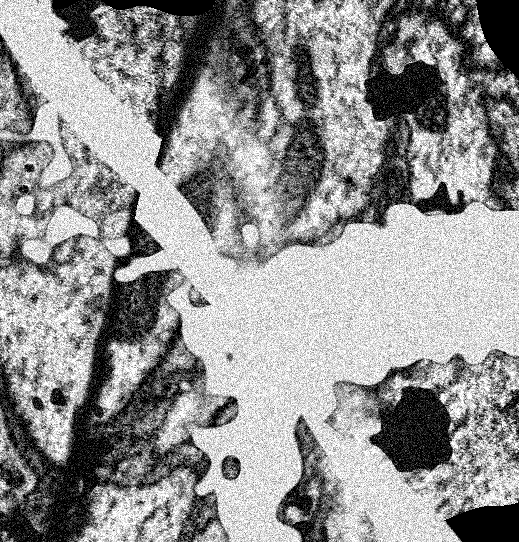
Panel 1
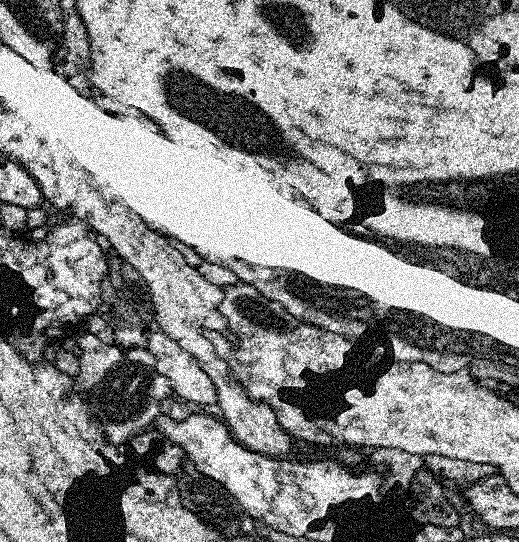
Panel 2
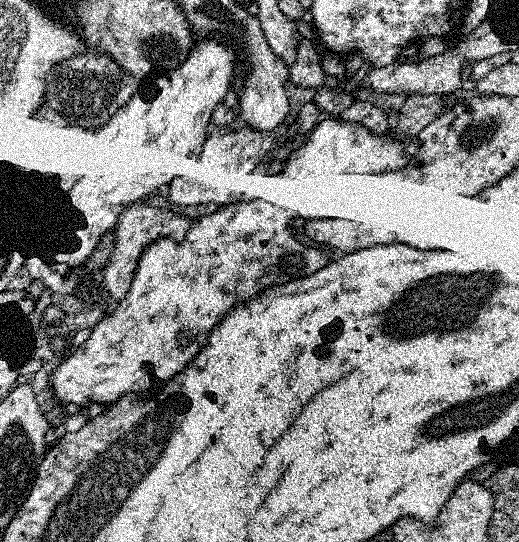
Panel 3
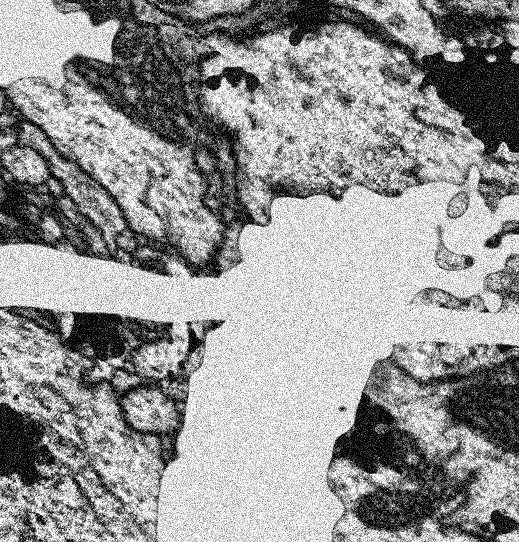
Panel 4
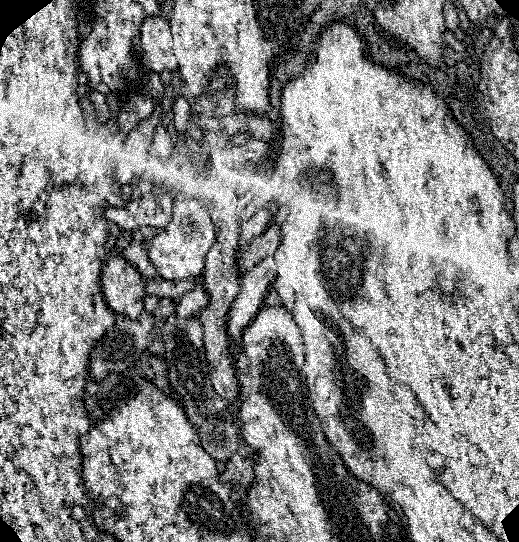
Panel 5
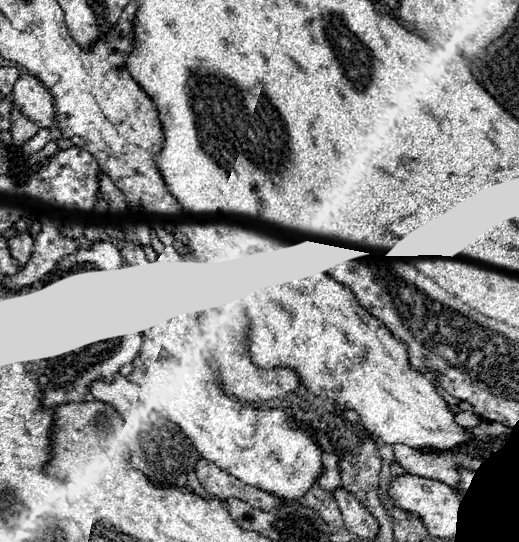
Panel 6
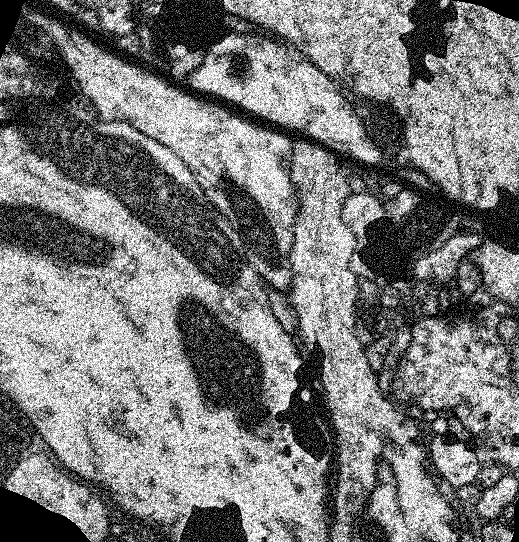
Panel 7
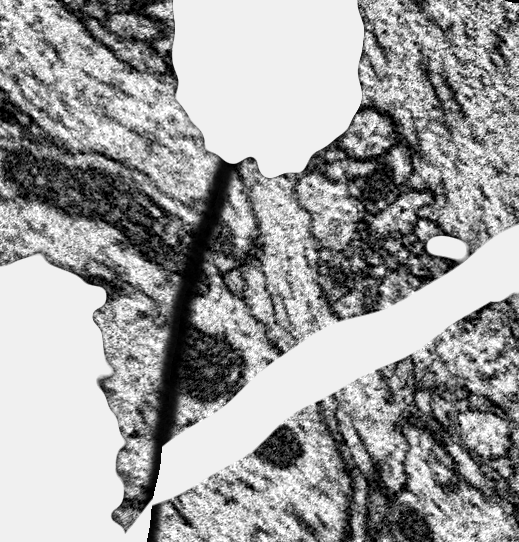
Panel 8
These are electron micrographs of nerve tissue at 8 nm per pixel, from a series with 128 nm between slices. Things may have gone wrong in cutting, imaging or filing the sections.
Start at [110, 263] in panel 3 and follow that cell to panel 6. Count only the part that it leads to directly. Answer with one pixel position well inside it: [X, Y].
[231, 355]

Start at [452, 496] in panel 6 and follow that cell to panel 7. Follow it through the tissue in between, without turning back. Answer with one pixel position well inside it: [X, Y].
[117, 17]

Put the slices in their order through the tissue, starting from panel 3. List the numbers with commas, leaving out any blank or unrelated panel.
3, 6, 2, 7, 8, 1, 5, 4

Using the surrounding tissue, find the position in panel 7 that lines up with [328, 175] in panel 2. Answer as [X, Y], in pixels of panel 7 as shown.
[169, 296]

